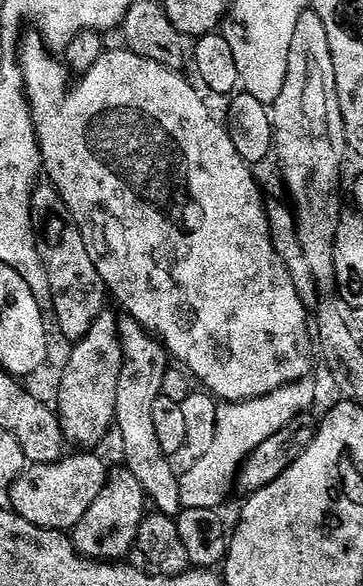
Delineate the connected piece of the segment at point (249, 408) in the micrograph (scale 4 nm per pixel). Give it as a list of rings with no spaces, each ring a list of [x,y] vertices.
[[[309,381],[288,383],[270,395],[264,395],[242,403],[221,403],[217,409],[215,435],[211,449],[207,453],[196,456],[193,464],[184,472],[180,472],[177,485],[179,501],[184,509],[220,508],[220,503],[235,487],[235,478],[245,458],[254,451],[267,437],[279,433],[279,429],[289,426],[297,416],[308,412],[313,403],[313,387]]]

